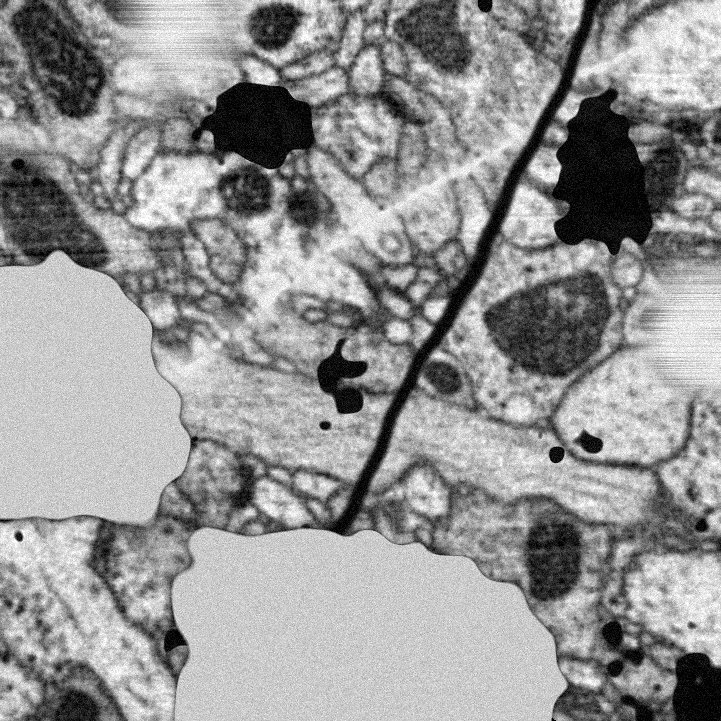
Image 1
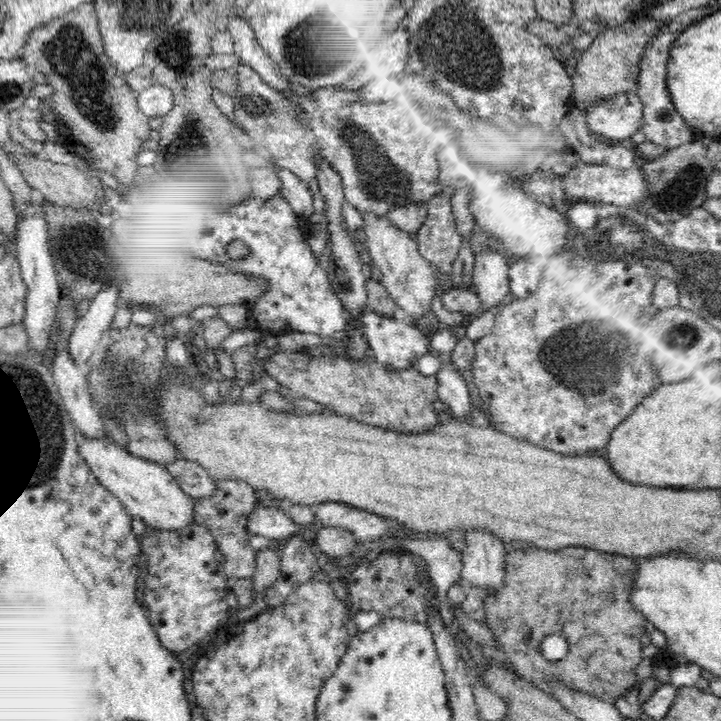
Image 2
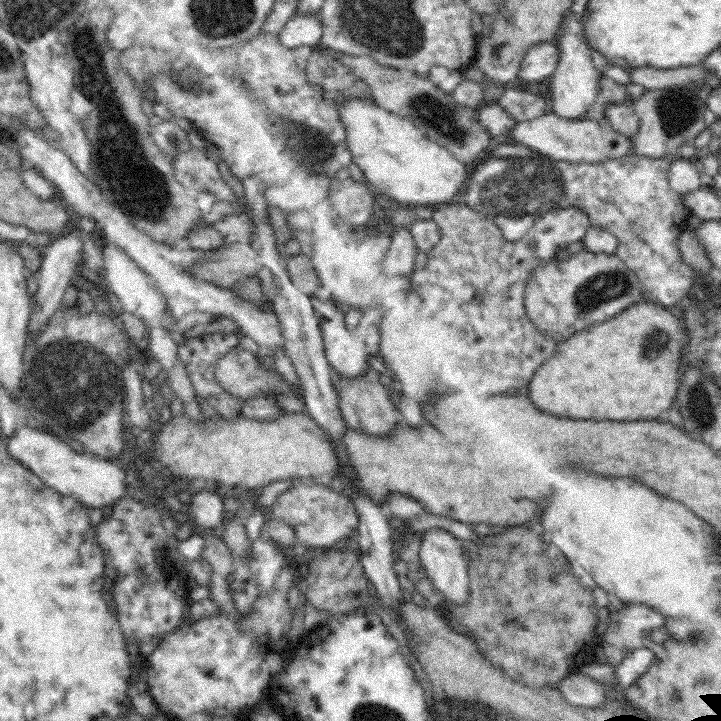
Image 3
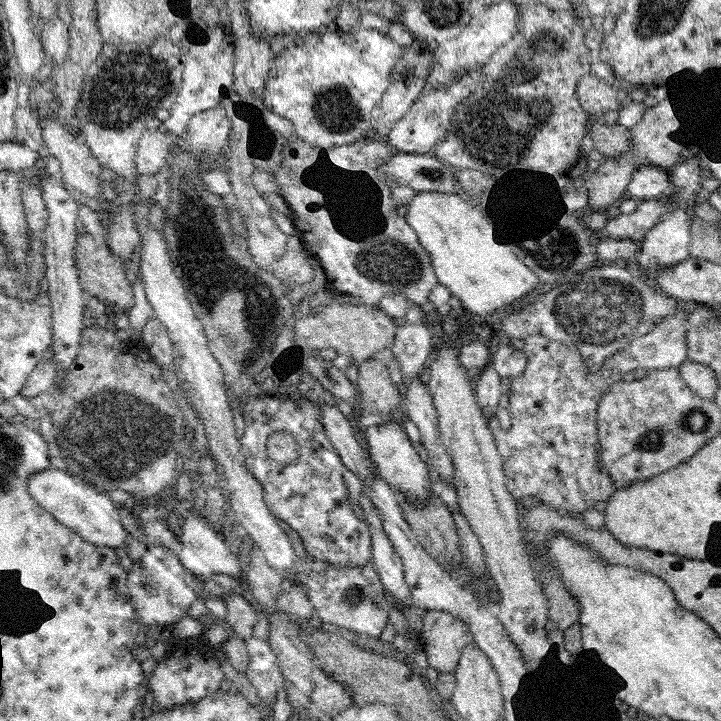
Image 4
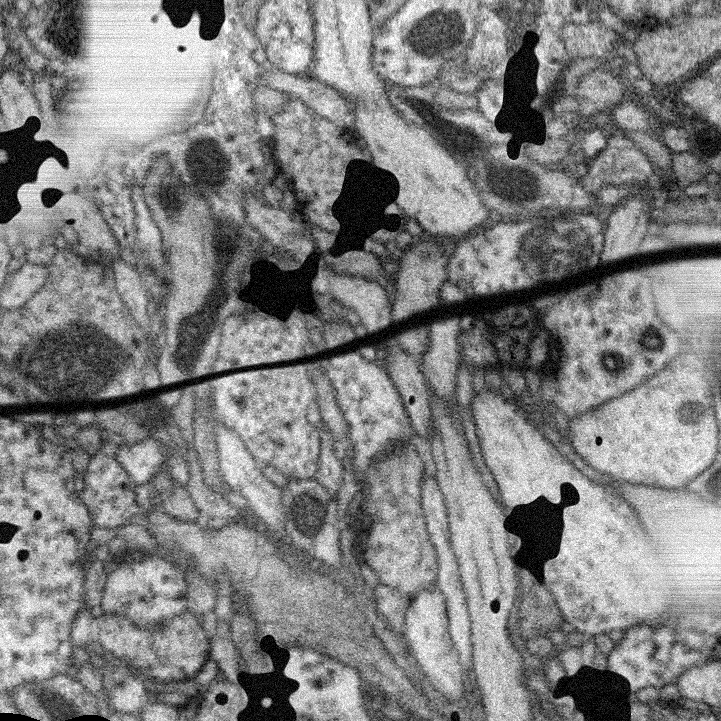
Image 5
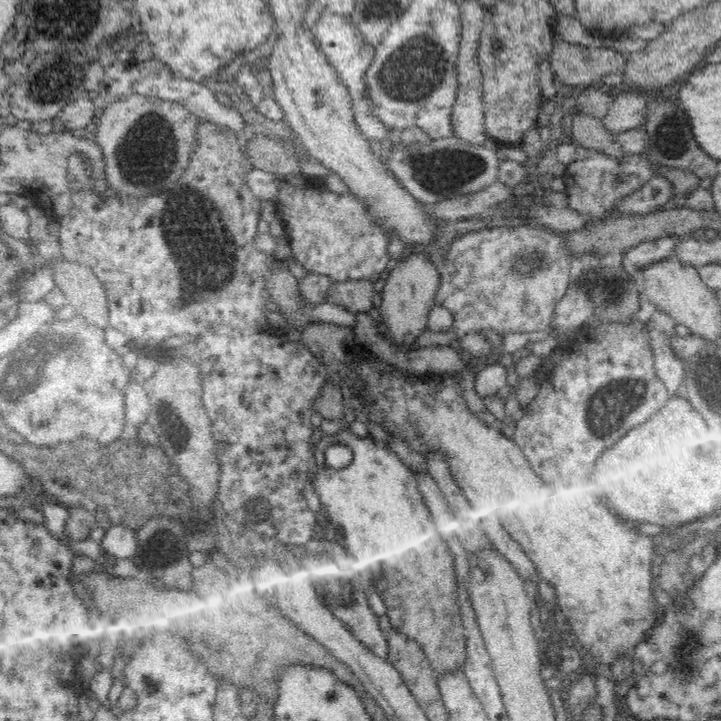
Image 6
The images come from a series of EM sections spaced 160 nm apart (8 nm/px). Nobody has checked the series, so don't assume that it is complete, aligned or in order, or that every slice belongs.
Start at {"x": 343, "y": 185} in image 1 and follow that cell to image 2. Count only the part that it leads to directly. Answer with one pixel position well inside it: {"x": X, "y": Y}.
{"x": 412, "y": 282}

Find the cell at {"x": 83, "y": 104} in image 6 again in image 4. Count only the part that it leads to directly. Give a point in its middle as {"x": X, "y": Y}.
{"x": 154, "y": 147}

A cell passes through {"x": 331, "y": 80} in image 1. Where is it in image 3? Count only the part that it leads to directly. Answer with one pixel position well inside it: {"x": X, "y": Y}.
{"x": 306, "y": 30}

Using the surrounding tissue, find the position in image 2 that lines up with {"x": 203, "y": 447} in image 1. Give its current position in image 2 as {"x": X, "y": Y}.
{"x": 228, "y": 479}

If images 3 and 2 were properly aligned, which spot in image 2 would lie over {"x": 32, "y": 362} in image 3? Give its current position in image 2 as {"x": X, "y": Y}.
{"x": 87, "y": 363}

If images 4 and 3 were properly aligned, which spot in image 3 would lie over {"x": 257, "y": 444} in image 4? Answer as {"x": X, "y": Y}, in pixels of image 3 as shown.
{"x": 210, "y": 377}

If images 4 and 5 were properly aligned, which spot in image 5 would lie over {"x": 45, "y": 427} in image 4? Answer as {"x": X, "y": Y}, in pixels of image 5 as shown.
{"x": 8, "y": 352}

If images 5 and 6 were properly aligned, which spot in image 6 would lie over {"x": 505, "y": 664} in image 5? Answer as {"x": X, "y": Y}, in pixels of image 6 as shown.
{"x": 531, "y": 706}

